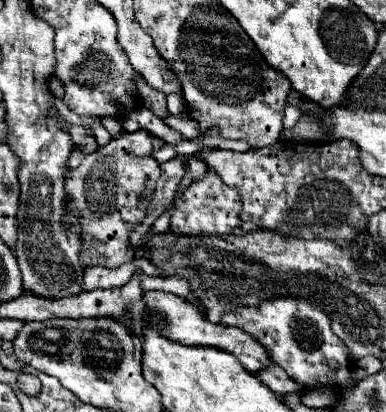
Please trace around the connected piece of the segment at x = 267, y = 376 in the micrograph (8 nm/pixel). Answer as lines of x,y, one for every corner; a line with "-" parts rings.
270,366
270,368
262,368
260,372
256,372
256,378
260,382
264,382
272,392
276,392
278,396
286,394
286,392
300,392
300,384
296,384
294,380
288,378
288,374
280,368
280,366

